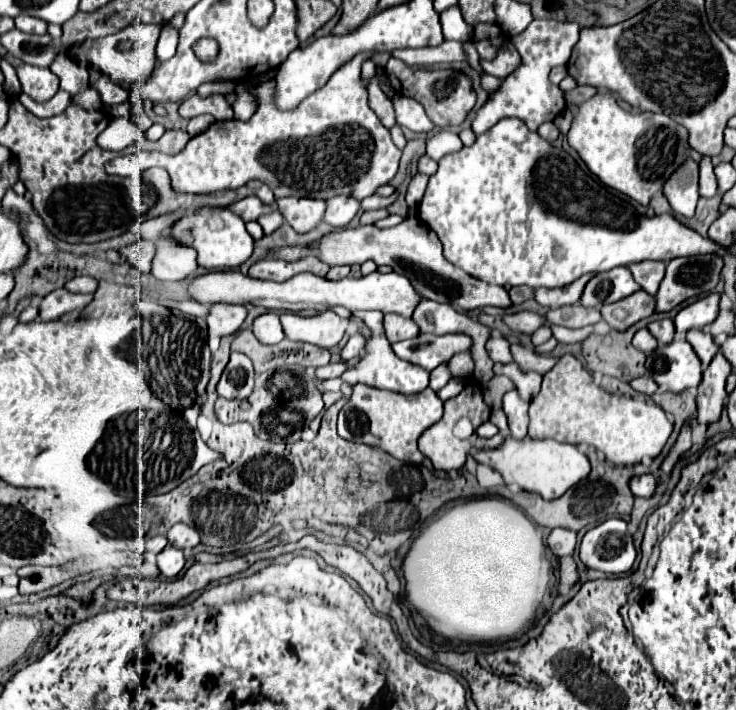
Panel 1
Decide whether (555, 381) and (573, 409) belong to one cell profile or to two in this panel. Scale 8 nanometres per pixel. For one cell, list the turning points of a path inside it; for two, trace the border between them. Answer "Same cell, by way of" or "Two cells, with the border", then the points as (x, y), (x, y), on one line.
Same cell, by way of (565, 399)

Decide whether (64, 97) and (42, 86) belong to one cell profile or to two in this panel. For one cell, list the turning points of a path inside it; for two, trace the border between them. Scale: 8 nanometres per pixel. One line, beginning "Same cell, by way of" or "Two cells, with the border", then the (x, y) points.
Two cells, with the border (22, 93), (26, 93), (36, 102), (42, 103), (51, 100), (59, 89)

